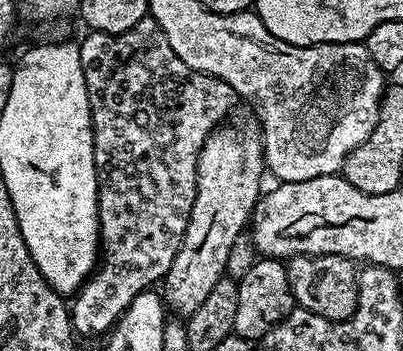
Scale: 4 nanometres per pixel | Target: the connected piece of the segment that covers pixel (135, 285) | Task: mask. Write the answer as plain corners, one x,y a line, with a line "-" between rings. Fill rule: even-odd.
146,16
121,34
97,34
88,32
84,42
79,43
80,59
82,60
82,72
86,76
86,92
90,96
90,108
92,109
92,131
94,132
94,160
96,161
96,179
98,180
98,220
100,221
100,253
98,265
92,272
91,278
76,291
70,302
72,316
72,328
77,335
101,334
107,335
116,325
119,318
124,315
127,308
143,290
155,287
164,277
164,273
170,268
174,256
180,247
182,236
186,232
187,222
191,216
191,206
194,204
196,192
196,162
204,141
210,136
212,130
225,121
237,109
238,95
230,84
226,84
221,78
215,78
209,74
198,72
190,68
176,55
174,48
170,48
170,40
162,32
162,28
151,16

